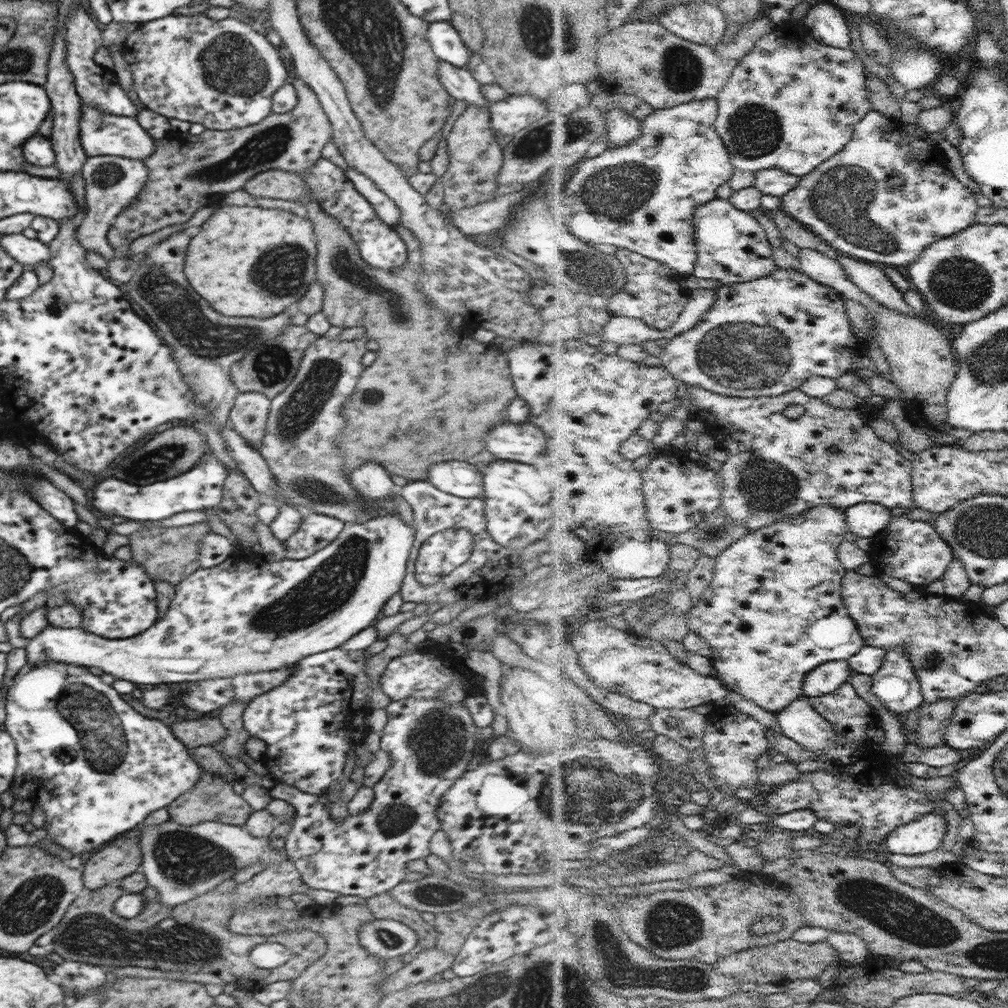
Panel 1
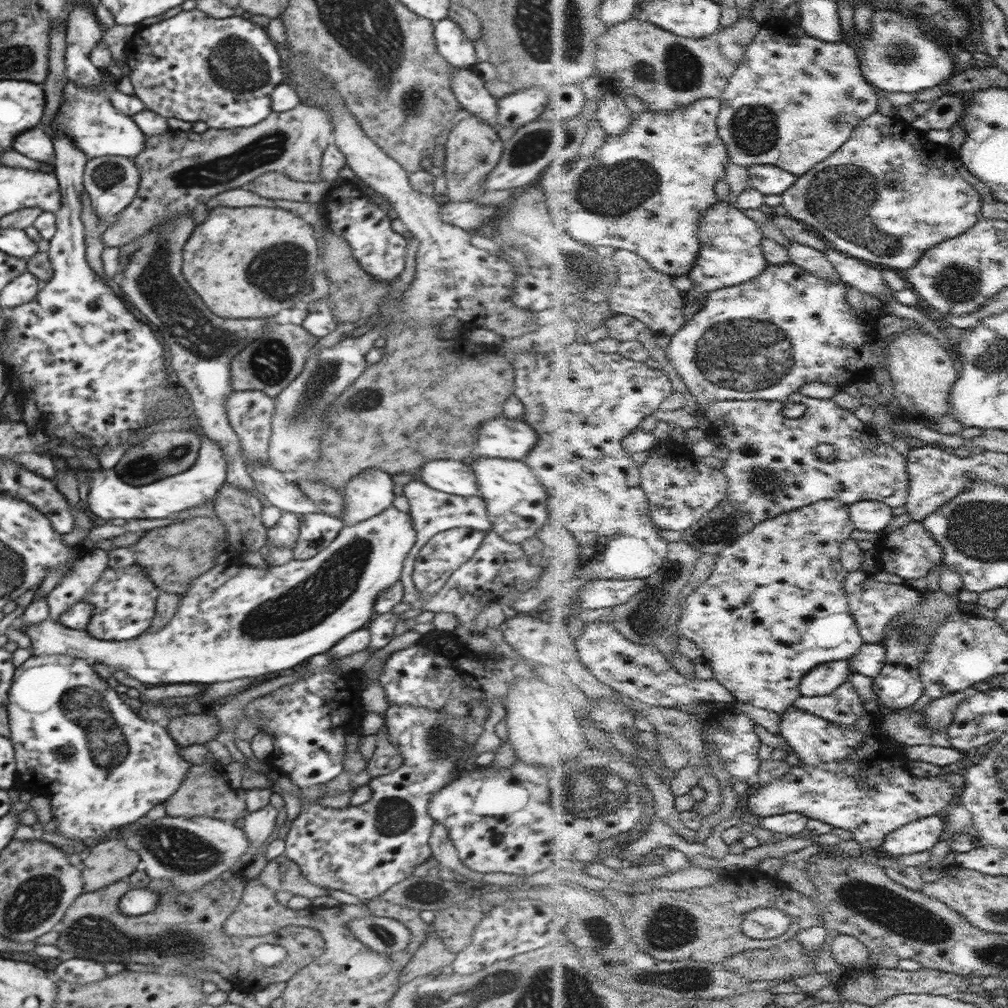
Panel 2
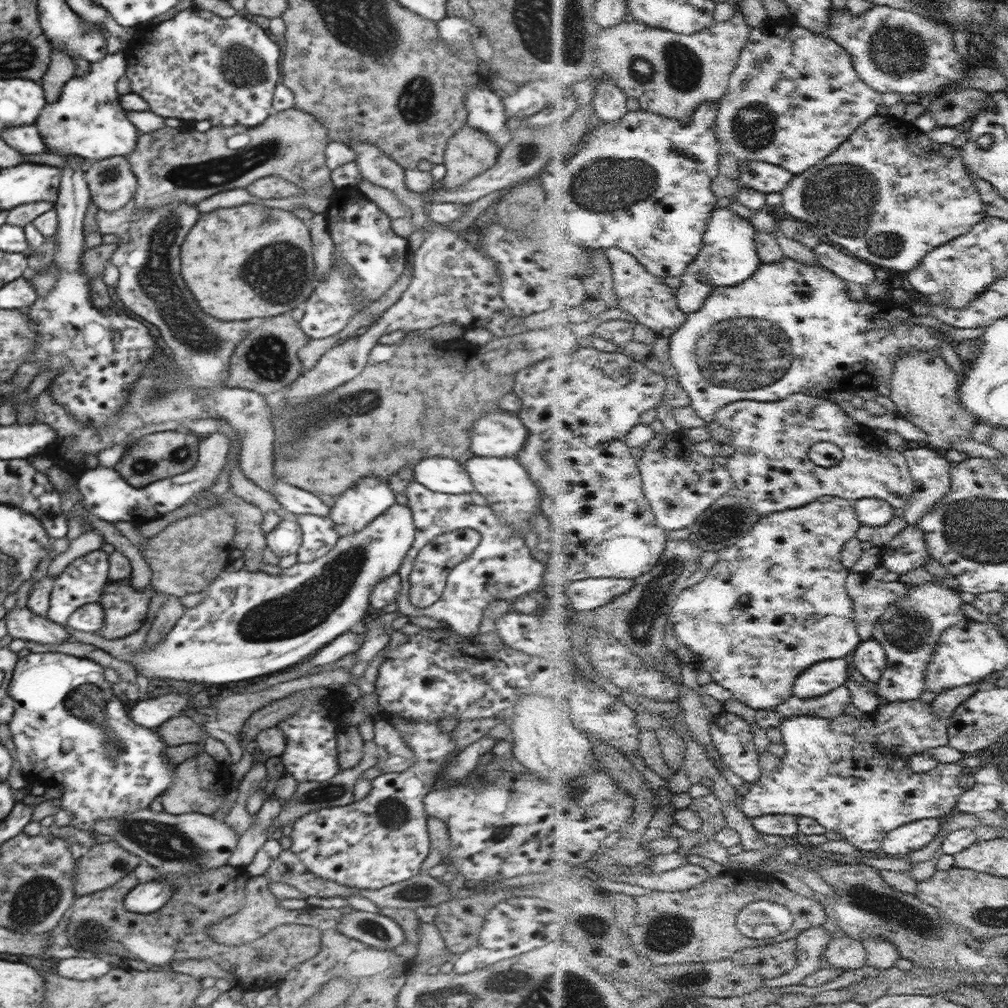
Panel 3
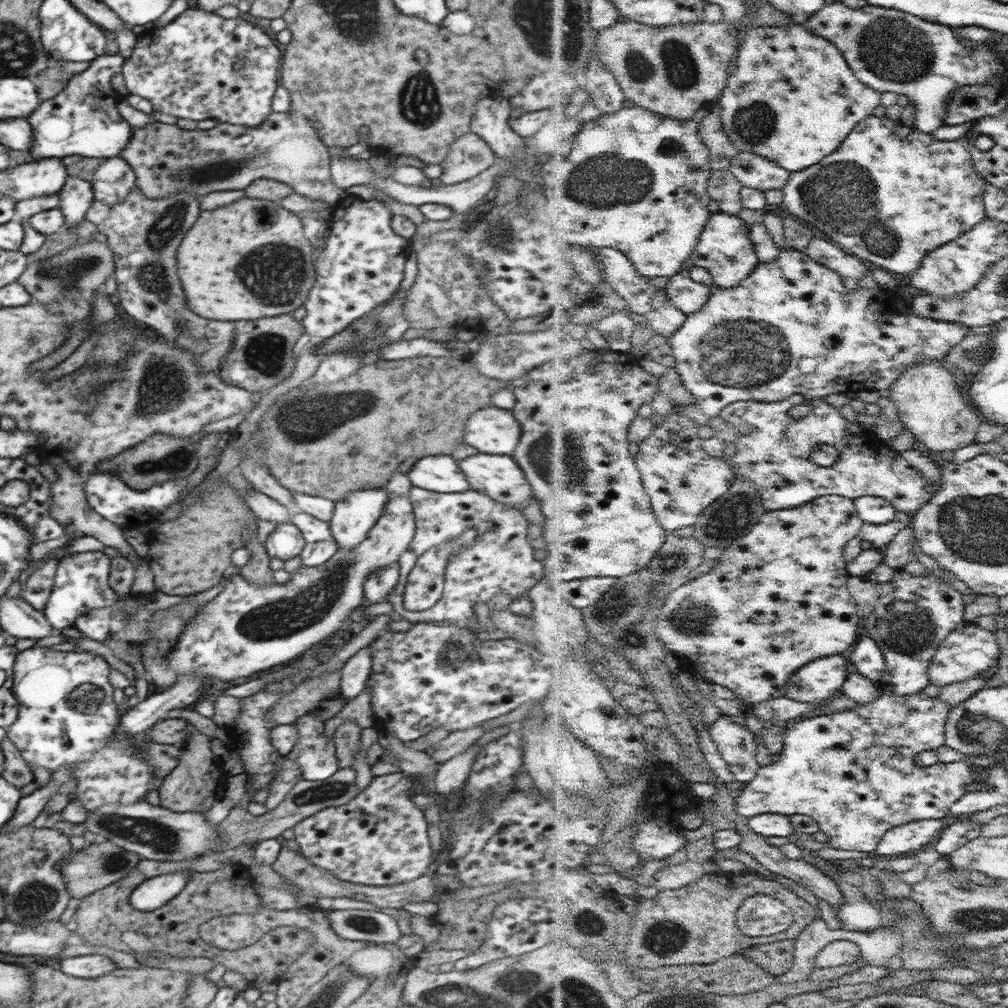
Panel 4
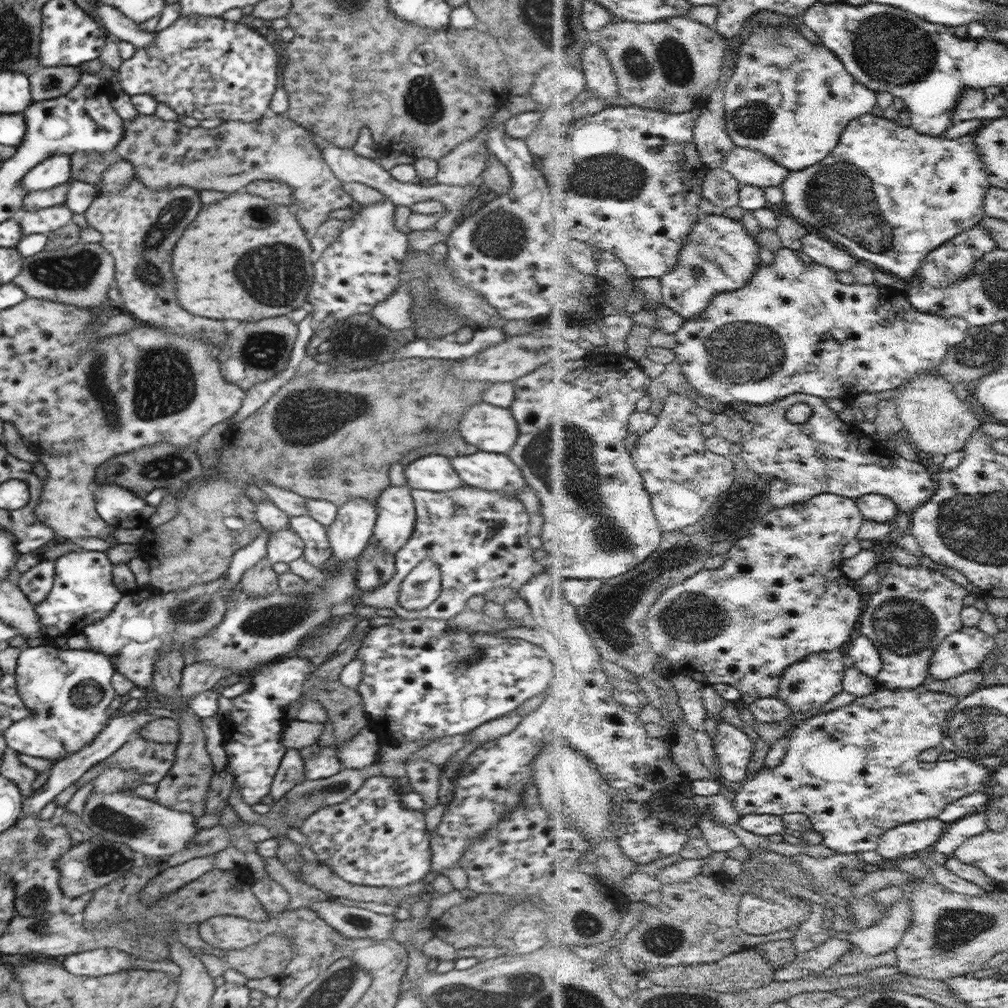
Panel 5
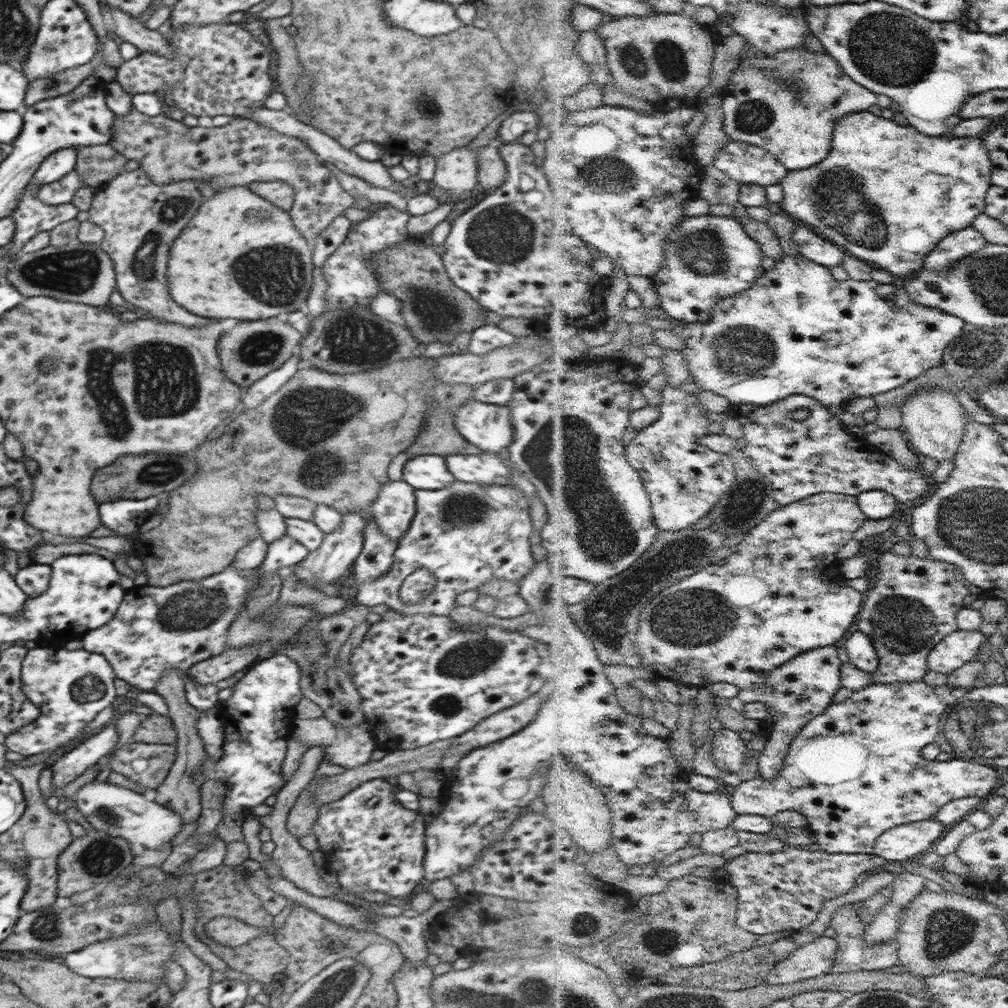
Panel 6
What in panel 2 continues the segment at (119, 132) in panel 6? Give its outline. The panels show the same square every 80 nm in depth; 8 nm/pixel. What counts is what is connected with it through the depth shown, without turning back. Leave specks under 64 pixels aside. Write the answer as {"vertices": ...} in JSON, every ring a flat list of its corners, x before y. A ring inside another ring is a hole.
{"vertices":[[321,100,300,101,287,112,272,111,262,122,251,127,214,129,196,133,188,131,167,130,164,134,146,136,144,151,132,158,141,172,141,181,134,200,116,216,114,225,104,231,101,239,105,246,121,247,148,232,155,224,165,224,182,212,192,212,198,204,206,204,210,198,232,189,240,188,257,176,267,172,279,172,292,180,305,183,317,183,321,180,321,160,326,148,332,144,333,125,330,114]]}

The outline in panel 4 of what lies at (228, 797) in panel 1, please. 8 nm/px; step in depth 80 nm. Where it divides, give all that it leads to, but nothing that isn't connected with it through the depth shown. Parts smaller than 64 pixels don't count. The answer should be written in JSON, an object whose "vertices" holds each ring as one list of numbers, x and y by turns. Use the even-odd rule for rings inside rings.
{"vertices":[[193,726,189,732,189,738,182,746,178,766,163,778,158,788,160,806,174,812,203,813,209,810,215,801,215,788,222,773,221,762,210,750,209,736,200,733]]}

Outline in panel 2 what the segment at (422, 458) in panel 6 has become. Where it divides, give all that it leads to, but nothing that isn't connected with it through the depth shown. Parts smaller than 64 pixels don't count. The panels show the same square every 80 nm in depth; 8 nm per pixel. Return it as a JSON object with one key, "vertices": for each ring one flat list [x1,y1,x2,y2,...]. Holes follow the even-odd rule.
{"vertices":[[434,459,421,467,417,478,433,490,455,496,478,496,476,475,470,464,457,459]]}

